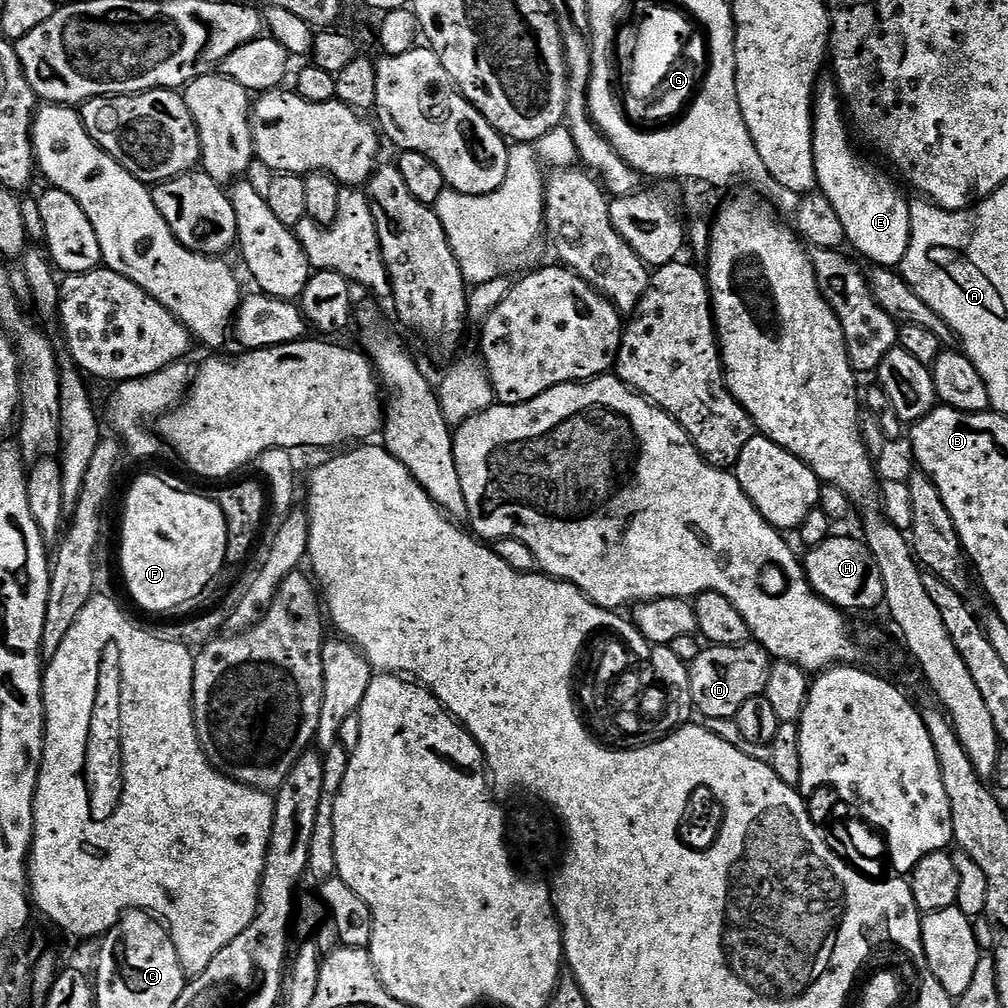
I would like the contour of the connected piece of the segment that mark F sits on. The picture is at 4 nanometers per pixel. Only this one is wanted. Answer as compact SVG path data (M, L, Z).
M140 476L124 500L120 568L132 600L148 612L172 612L196 600L226 568L226 518L215 499L183 492L160 476Z

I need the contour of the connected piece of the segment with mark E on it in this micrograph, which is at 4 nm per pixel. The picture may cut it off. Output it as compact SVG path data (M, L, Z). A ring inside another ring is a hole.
M821 79L815 85L812 101L812 153L816 187L826 198L830 198L830 206L838 210L838 218L842 218L842 226L846 230L847 243L853 244L869 260L869 265L899 269L910 246L912 227L909 201L904 201L903 194L896 189L895 179L892 181L886 173L867 164L852 149L840 93L835 79L827 79Z

